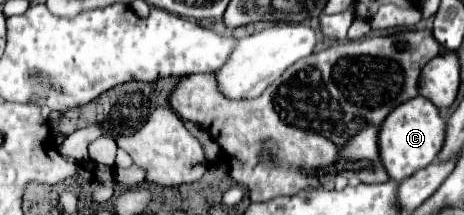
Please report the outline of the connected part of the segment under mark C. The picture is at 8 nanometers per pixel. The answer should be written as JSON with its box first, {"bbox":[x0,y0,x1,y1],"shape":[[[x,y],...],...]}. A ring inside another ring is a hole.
{"bbox":[378,95,446,181],"shape":[[[420,95],[410,99],[408,103],[400,103],[396,111],[390,111],[388,119],[384,119],[380,127],[380,139],[378,139],[380,159],[390,179],[402,181],[414,175],[418,169],[432,163],[444,143],[444,133],[446,133],[446,123],[440,117],[440,111]]]}

